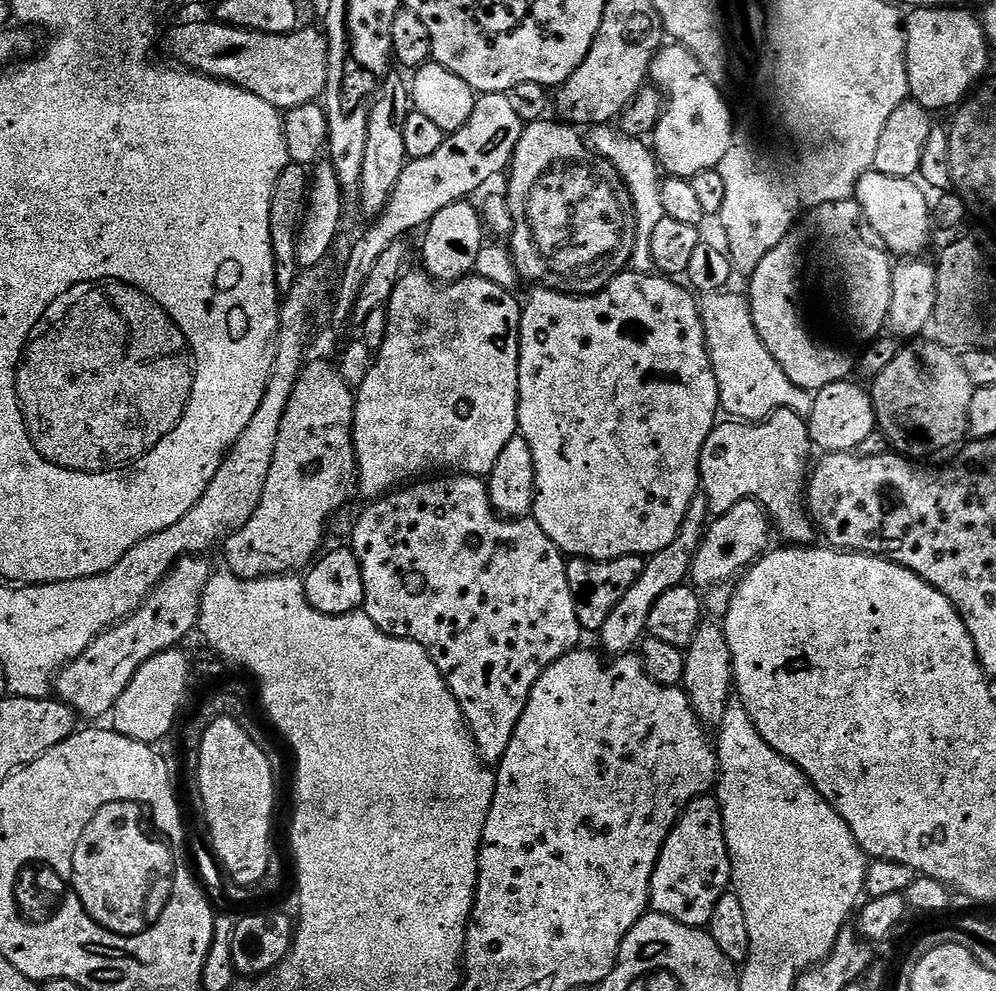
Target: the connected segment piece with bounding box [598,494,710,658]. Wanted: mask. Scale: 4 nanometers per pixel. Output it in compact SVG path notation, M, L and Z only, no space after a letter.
M697 494L692 499L692 505L678 530L678 538L674 538L674 542L670 542L670 546L666 546L666 550L658 550L654 555L645 559L644 569L638 582L634 582L634 586L630 586L630 590L626 590L622 602L618 602L618 606L614 606L610 618L606 618L606 622L600 627L598 639L604 643L605 650L610 654L609 657L615 658L631 653L645 635L650 610L654 610L654 602L658 602L658 598L662 598L662 594L666 594L666 590L677 588L678 585L689 579L692 556L698 550L709 520L707 499L702 494Z

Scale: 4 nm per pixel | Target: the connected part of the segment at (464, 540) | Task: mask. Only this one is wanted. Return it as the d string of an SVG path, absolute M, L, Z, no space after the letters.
M444 474L439 478L428 478L423 482L412 482L399 490L393 490L386 496L379 497L367 505L368 509L356 520L352 528L350 547L356 553L362 582L364 583L364 602L362 610L388 636L413 640L430 654L434 666L447 682L448 689L454 694L458 706L462 710L464 720L468 723L470 734L474 738L480 757L489 766L499 765L506 754L506 746L510 746L510 738L514 738L514 726L518 726L518 718L522 718L522 710L526 710L526 702L530 698L530 690L534 690L534 682L558 658L568 652L575 652L581 647L582 629L578 622L576 603L568 581L568 560L565 553L538 526L535 518L505 518L492 507L488 497L488 485L481 477Z

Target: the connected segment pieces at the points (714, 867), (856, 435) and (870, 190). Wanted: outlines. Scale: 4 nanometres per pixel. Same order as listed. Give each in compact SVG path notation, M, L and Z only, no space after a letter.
M711 795L700 796L697 800L688 803L686 810L680 816L680 821L672 827L672 833L662 846L662 854L652 875L651 911L674 918L674 922L682 922L691 928L707 929L710 918L714 918L714 906L718 906L718 898L726 895L731 883L732 863L728 857L728 847L724 837L720 801Z
M851 379L839 380L821 388L812 396L812 409L808 411L806 417L808 436L817 449L821 448L821 453L855 453L858 442L870 438L870 434L877 431L876 411L872 405L869 389L859 383L856 383L857 385L852 383Z
M873 170L860 180L854 198L860 204L860 215L867 227L869 224L876 231L875 239L893 257L920 258L925 255L934 233L932 204L927 195L929 193L915 179L890 178L890 174Z

